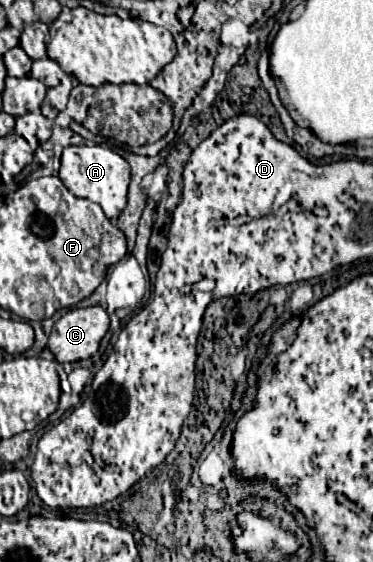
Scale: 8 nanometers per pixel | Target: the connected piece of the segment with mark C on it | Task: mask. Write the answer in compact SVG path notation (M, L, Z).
M72 308L52 328L48 348L58 362L80 362L92 358L108 332L110 318L104 308Z

